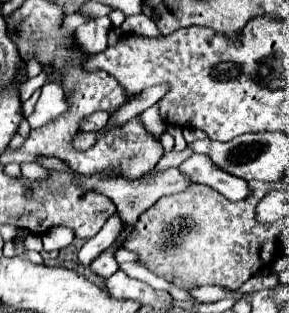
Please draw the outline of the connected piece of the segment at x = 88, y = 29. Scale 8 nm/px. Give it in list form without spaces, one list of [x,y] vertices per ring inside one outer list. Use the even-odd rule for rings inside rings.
[[[99,17],[81,25],[75,33],[75,45],[87,53],[101,53],[107,49],[107,35],[111,31],[111,19]]]

